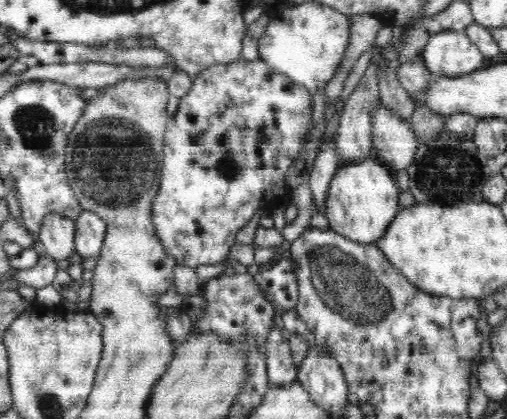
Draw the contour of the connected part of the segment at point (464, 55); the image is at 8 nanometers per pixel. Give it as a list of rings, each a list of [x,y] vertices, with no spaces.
[[[448,29],[430,35],[422,53],[434,78],[470,76],[483,68],[484,57],[465,32]]]

